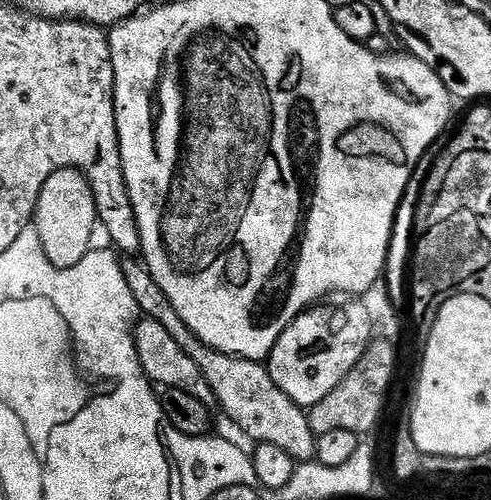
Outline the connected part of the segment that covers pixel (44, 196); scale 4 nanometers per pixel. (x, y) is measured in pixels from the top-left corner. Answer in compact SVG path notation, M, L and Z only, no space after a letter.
M75 169L53 172L41 185L30 208L30 216L36 221L53 223L53 235L59 239L60 264L73 264L90 252L91 233L98 224L95 202L90 200L88 178Z

